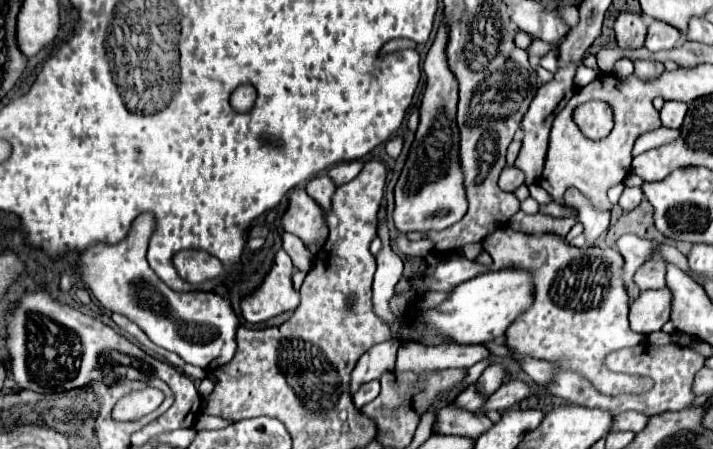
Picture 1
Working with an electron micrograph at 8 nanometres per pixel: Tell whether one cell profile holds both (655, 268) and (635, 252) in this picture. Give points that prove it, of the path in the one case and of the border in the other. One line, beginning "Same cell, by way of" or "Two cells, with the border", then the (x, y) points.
Two cells, with the border (639, 292), (638, 286), (634, 283), (634, 275), (636, 274), (636, 271), (644, 263), (646, 263), (646, 261), (653, 259), (654, 256)

